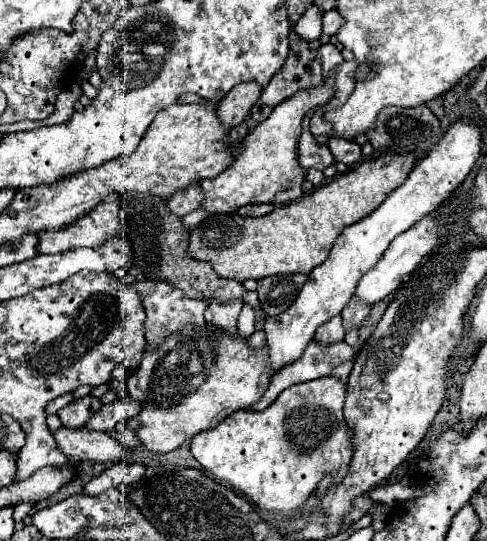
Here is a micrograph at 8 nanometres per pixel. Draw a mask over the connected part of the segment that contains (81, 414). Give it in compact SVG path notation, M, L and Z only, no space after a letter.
M86 395L82 399L74 399L68 407L60 409L58 411L58 417L60 421L68 427L68 429L80 429L86 425L86 421L98 413L98 409L102 407L100 399L92 397L92 395Z

